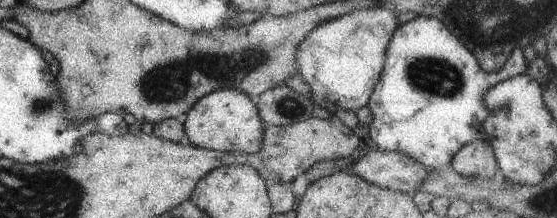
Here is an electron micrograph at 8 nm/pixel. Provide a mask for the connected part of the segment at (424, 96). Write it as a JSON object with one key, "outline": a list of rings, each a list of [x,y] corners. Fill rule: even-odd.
{"outline":[[[415,16],[403,25],[398,24],[387,43],[377,85],[367,101],[372,114],[369,138],[381,150],[405,153],[430,171],[449,168],[451,157],[465,143],[486,139],[483,121],[491,113],[482,104],[482,93],[499,81],[525,72],[527,63],[522,50],[512,49],[498,70],[485,72],[468,48],[437,17]]]}

